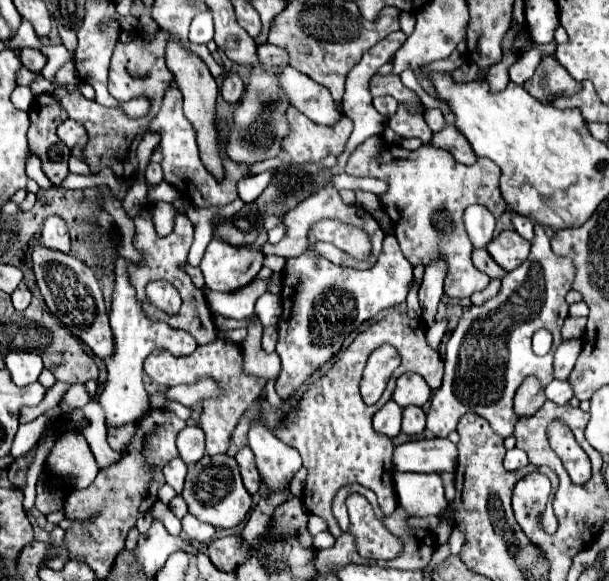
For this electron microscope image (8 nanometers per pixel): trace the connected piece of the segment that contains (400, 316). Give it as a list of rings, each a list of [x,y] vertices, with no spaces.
[[[389,312],[381,322],[375,322],[367,330],[359,332],[359,336],[349,344],[349,348],[339,354],[339,360],[333,364],[333,368],[327,374],[319,376],[313,384],[309,384],[299,404],[291,408],[291,412],[283,418],[283,422],[273,430],[273,434],[281,442],[299,450],[303,466],[307,468],[307,484],[303,488],[301,500],[305,496],[303,502],[305,508],[311,514],[323,518],[329,526],[329,532],[335,538],[339,538],[343,532],[331,514],[331,500],[335,492],[345,484],[359,482],[365,488],[371,488],[377,494],[383,516],[391,516],[397,508],[397,500],[393,494],[393,464],[391,464],[393,444],[389,438],[375,434],[371,426],[373,414],[387,400],[391,400],[393,384],[389,384],[389,392],[375,406],[363,404],[359,392],[359,382],[369,354],[385,342],[393,344],[403,356],[401,360],[403,372],[421,374],[431,390],[437,390],[441,386],[443,360],[439,352],[429,348],[423,320],[411,320],[407,312]]]

